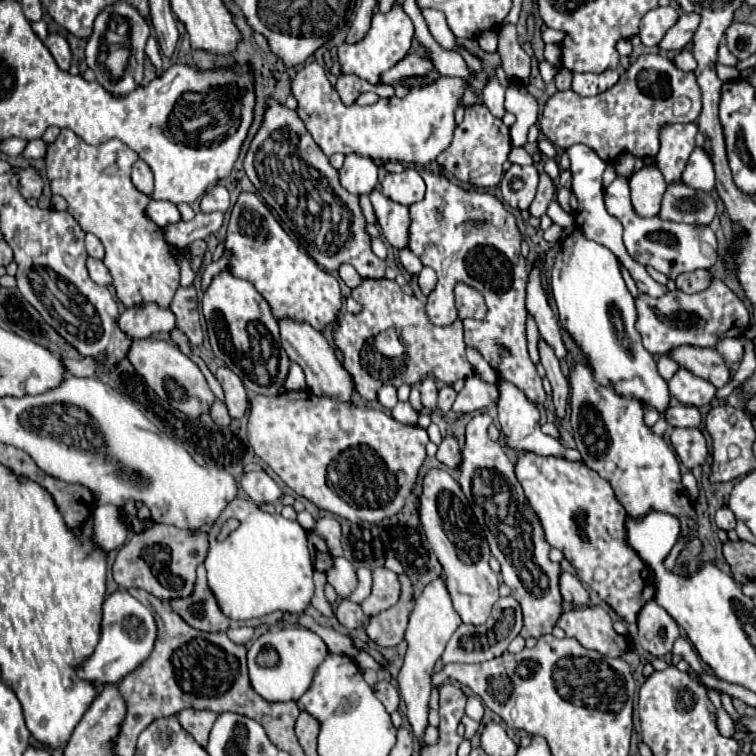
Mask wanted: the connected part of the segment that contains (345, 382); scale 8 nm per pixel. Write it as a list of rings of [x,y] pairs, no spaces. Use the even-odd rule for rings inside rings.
[[[280,319],[280,337],[282,337],[282,347],[288,353],[290,361],[296,361],[304,375],[306,375],[306,385],[308,389],[312,389],[312,393],[316,395],[324,395],[324,397],[332,397],[338,401],[350,401],[352,395],[352,379],[348,377],[348,373],[344,371],[344,367],[340,365],[340,361],[336,359],[334,349],[328,345],[328,341],[322,337],[322,333],[318,329],[314,329],[310,323],[304,321],[294,321],[294,319]]]

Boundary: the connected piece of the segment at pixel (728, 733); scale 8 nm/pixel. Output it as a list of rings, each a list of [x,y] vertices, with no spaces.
[[[718,709],[718,731],[724,737],[734,737],[734,723],[730,719],[730,715],[724,709]]]

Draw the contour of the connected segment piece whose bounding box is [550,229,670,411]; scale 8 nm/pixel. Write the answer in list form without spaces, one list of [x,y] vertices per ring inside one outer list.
[[[576,229],[560,241],[550,285],[558,307],[558,319],[588,357],[596,381],[612,385],[616,393],[624,397],[640,399],[644,405],[664,411],[670,401],[668,383],[658,375],[654,357],[640,343],[634,297],[622,279],[620,263],[614,253],[586,239],[584,233]]]

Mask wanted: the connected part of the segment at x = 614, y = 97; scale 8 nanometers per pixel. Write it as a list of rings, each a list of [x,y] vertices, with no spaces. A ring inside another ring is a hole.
[[[660,53],[654,55],[642,55],[630,69],[626,69],[620,75],[620,81],[594,97],[582,97],[578,93],[570,91],[556,91],[544,105],[542,117],[540,117],[540,129],[542,133],[562,149],[570,149],[576,143],[588,145],[598,153],[598,157],[606,163],[616,163],[624,153],[630,153],[634,157],[656,157],[660,149],[660,131],[666,125],[674,123],[694,123],[702,111],[702,99],[700,99],[700,87],[696,83],[694,73],[686,73],[678,69],[670,59],[660,57]],[[646,71],[646,77],[638,79],[638,73]]]

